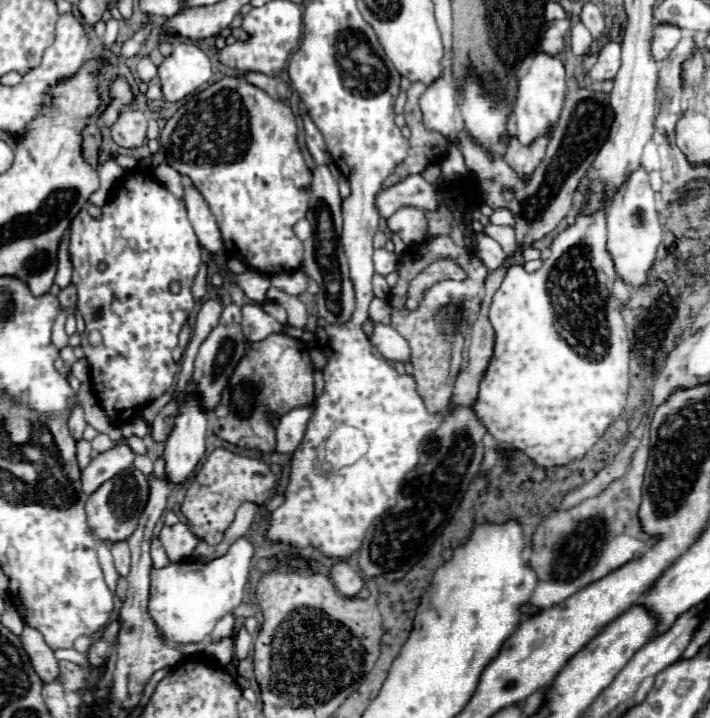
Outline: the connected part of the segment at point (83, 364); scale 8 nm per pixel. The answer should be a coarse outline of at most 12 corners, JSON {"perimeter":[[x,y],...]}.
{"perimeter":[[78,359],[72,375],[78,381],[88,381],[88,361]]}

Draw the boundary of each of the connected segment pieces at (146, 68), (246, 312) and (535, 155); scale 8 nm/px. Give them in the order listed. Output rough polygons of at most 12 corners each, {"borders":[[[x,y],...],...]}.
{"borders":[[[150,57],[138,63],[138,77],[150,81],[156,77],[156,65]],[[242,307],[242,331],[250,343],[280,333],[280,325],[262,307]],[[550,135],[532,147],[506,139],[504,161],[518,173],[530,175],[540,161]]]}

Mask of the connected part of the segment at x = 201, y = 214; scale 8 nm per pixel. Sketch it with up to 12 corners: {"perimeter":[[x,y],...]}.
{"perimeter":[[186,187],[188,219],[200,245],[226,259],[220,229],[196,187]]}

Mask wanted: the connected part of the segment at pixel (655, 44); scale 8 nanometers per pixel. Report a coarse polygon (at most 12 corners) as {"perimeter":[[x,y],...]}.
{"perimeter":[[660,23],[652,41],[652,55],[662,61],[678,45],[682,29]]}

